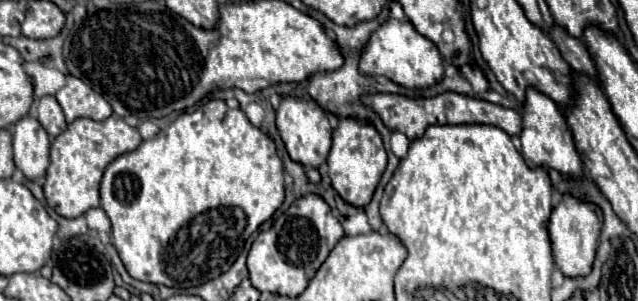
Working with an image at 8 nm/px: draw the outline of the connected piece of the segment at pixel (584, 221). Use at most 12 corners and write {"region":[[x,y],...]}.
{"region":[[563,196],[549,220],[555,266],[591,272],[601,230],[593,204]]}

